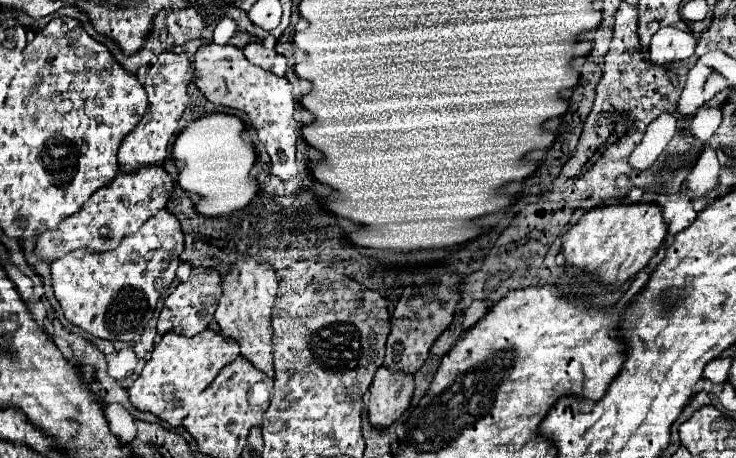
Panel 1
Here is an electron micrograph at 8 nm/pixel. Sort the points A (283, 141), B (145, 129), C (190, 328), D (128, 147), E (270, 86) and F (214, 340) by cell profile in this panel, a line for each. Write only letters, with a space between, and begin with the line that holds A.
A E
B D
C
F

